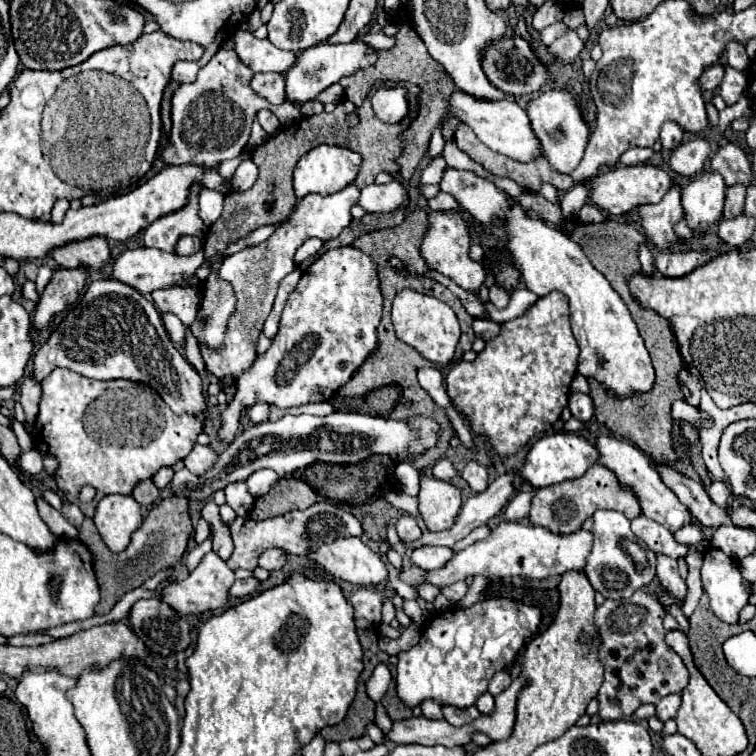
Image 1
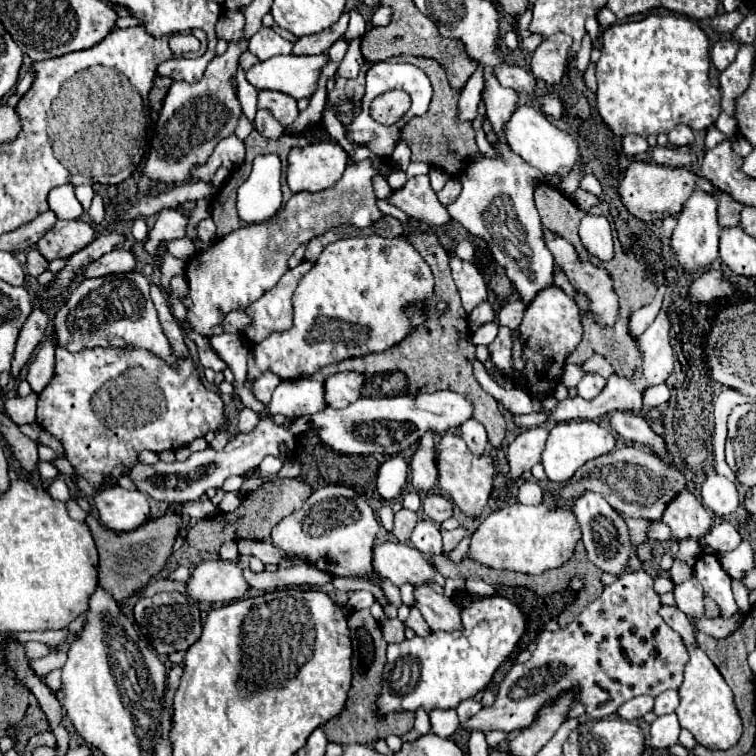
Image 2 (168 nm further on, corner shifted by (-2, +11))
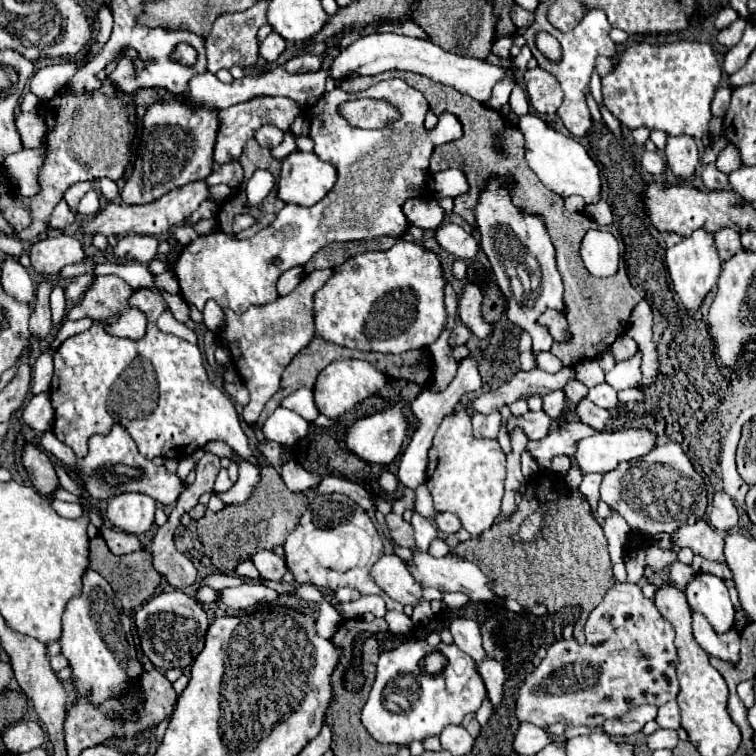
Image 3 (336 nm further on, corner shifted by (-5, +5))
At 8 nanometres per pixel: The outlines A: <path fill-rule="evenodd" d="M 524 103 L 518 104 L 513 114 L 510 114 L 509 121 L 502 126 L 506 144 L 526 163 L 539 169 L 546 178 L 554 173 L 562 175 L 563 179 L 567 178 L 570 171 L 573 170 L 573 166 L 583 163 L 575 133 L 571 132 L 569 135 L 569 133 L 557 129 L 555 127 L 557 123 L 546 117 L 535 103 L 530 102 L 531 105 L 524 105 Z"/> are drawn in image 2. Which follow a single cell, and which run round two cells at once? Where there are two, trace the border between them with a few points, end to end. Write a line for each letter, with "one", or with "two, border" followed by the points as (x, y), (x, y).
A: one

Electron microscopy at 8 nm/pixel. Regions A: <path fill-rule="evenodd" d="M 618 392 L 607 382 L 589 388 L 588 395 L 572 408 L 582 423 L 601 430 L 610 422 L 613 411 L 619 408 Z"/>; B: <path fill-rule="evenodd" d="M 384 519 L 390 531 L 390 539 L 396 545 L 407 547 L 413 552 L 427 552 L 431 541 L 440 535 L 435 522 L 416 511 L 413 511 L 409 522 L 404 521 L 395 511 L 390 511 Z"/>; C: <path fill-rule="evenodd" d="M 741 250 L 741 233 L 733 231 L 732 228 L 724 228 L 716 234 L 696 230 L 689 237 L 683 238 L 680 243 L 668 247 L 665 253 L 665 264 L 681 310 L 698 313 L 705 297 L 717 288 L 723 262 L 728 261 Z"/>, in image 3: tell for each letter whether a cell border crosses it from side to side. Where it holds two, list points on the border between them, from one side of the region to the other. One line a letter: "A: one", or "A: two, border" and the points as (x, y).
A: two, border (585, 397), (598, 406), (612, 411)
B: two, border (409, 522), (414, 534), (415, 547), (418, 550)
C: two, border (713, 234), (713, 245), (718, 258), (722, 262)

